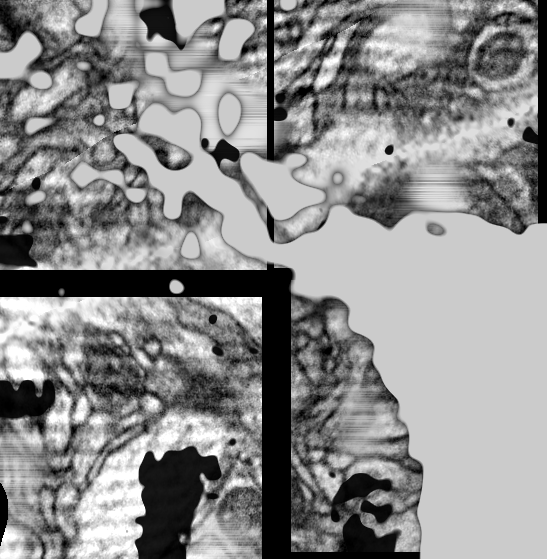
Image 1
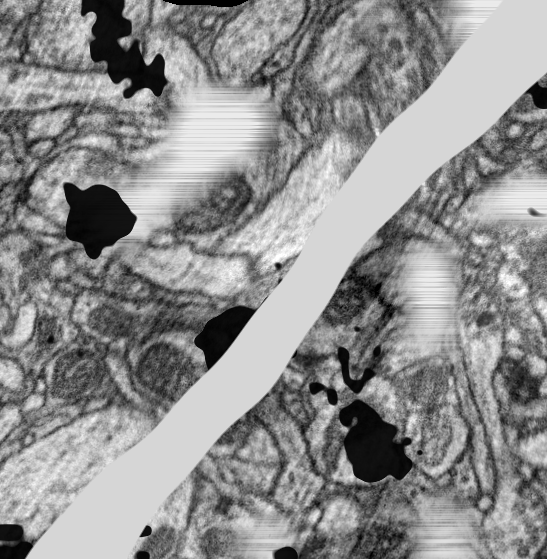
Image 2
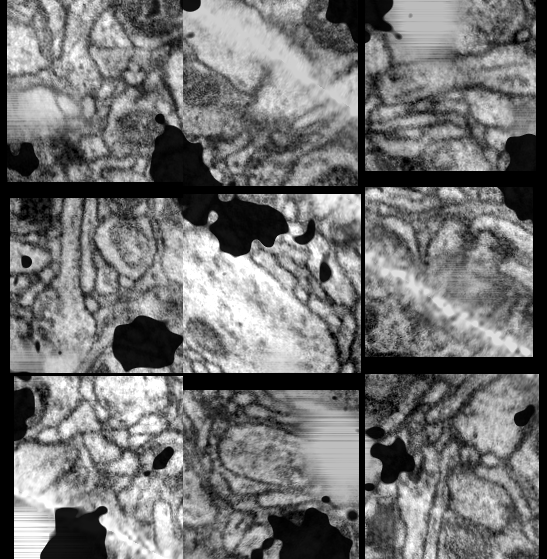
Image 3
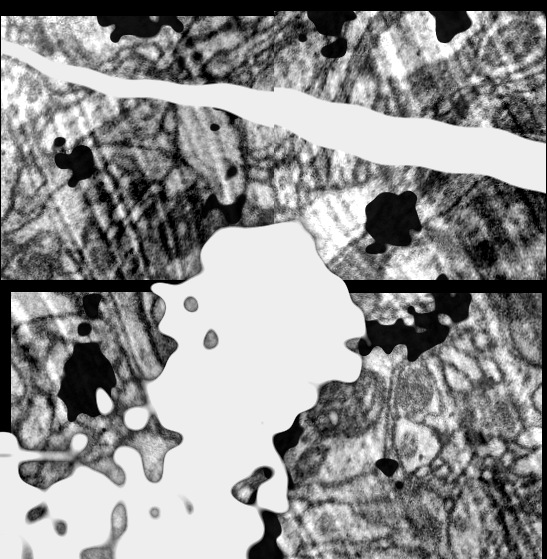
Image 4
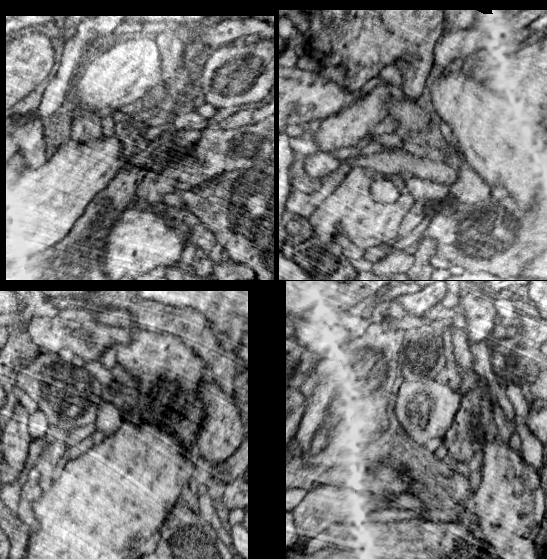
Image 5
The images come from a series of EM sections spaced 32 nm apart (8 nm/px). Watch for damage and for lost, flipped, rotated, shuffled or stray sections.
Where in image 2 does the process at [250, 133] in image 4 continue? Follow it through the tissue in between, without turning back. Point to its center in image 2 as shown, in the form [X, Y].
[248, 38]

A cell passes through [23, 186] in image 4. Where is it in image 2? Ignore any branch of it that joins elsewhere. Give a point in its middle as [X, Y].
[41, 149]

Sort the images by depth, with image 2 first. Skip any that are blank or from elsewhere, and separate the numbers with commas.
2, 3, 5, 1, 4

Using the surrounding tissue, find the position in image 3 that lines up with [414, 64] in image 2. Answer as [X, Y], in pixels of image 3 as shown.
[460, 276]

